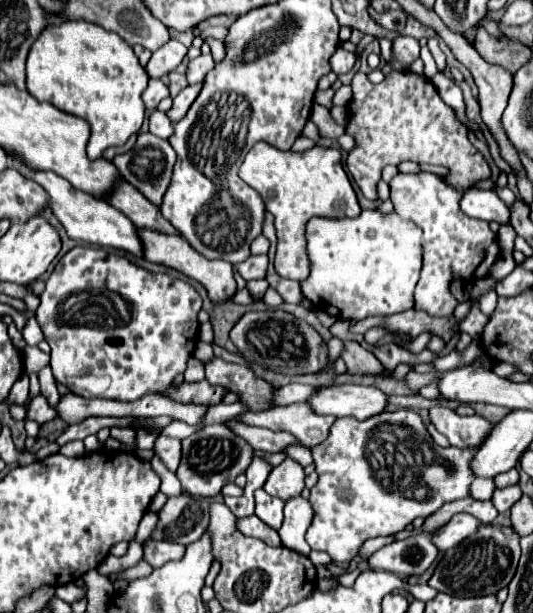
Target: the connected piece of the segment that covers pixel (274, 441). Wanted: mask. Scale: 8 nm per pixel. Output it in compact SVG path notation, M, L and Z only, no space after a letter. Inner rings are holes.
M227 425L233 433L237 433L239 437L243 437L245 441L249 441L249 445L253 445L257 451L265 451L265 453L281 453L285 451L289 445L299 443L291 433L287 431L269 431L269 429L261 429L261 427L249 427L249 425Z

